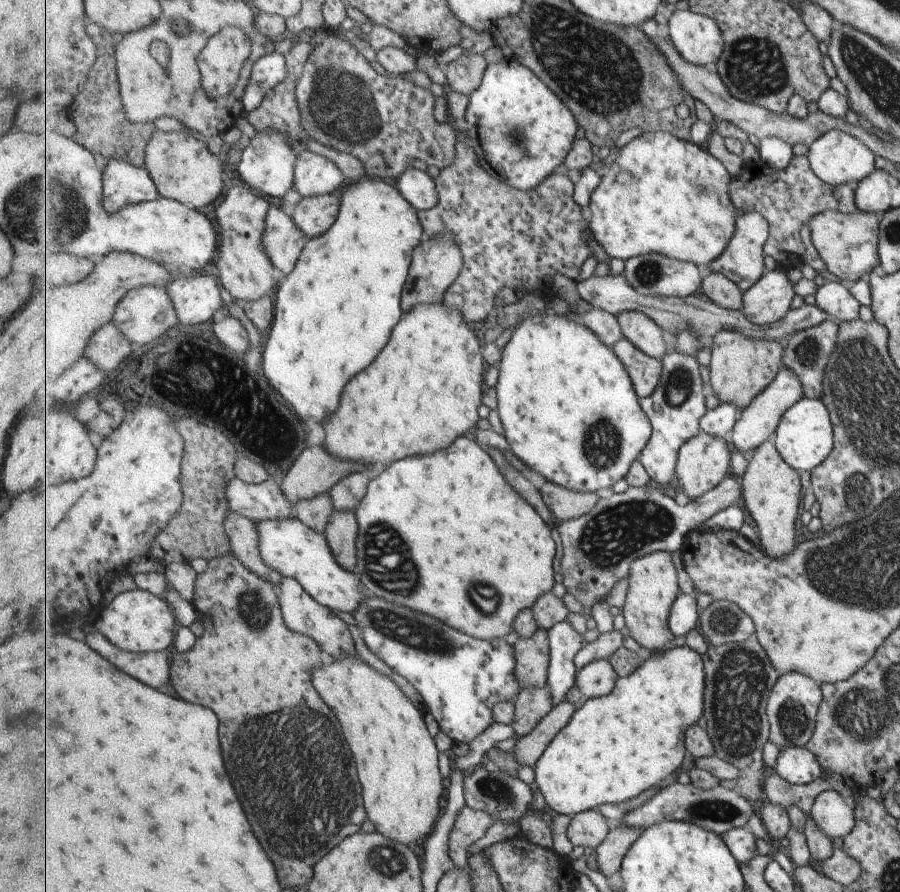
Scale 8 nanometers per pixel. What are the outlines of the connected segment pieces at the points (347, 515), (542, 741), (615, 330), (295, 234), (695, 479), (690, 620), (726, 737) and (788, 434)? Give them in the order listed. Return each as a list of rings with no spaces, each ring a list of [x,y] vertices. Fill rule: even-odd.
[[[354,510],[335,511],[329,520],[326,530],[327,542],[331,545],[339,564],[349,572],[356,572],[357,568],[357,536],[359,536],[359,522]]]
[[[569,701],[563,702],[552,708],[531,734],[520,737],[512,751],[520,766],[533,768],[541,760],[541,755],[545,754],[551,742],[555,740],[557,733],[569,724],[577,709],[578,706]]]
[[[594,307],[581,315],[580,321],[583,326],[591,328],[605,346],[614,347],[624,337],[623,329],[614,314],[606,310]]]
[[[270,208],[262,240],[263,250],[270,256],[281,278],[288,277],[295,270],[309,240],[295,224],[293,216],[287,216],[283,209]]]
[[[701,431],[694,439],[686,442],[679,451],[676,478],[690,500],[695,500],[717,488],[721,484],[721,480],[729,474],[729,468],[731,468],[729,444],[723,438],[709,436],[706,432]]]
[[[681,593],[675,601],[670,614],[671,630],[673,630],[675,636],[689,634],[693,628],[698,628],[700,611],[695,594]]]
[[[757,636],[743,642],[727,643],[721,646],[709,645],[704,654],[704,660],[706,662],[706,711],[703,714],[706,719],[706,731],[715,745],[716,755],[741,770],[741,776],[737,780],[723,782],[723,788],[735,790],[745,800],[749,800],[754,809],[759,812],[759,804],[755,804],[755,802],[761,800],[761,782],[763,782],[761,770],[763,770],[764,750],[767,742],[770,741],[768,703],[782,673],[775,668]]]
[[[803,397],[785,412],[773,441],[793,468],[799,469],[799,472],[810,472],[827,458],[832,449],[833,433],[826,405],[820,399]]]

